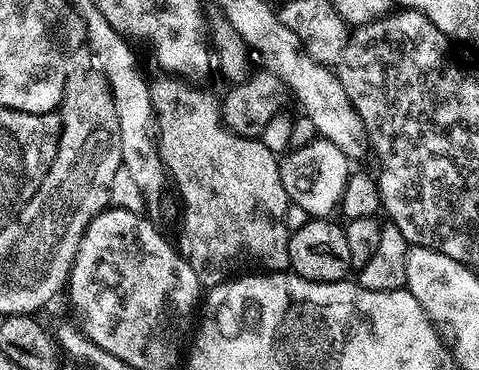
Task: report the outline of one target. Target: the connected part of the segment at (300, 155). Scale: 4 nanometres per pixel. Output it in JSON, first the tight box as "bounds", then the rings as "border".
{"bounds":[280,139,350,219],"border":[[[317,139],[301,149],[293,149],[280,161],[282,187],[286,187],[286,195],[293,206],[308,213],[309,218],[324,219],[337,212],[342,191],[348,182],[350,158],[334,143]]]}

